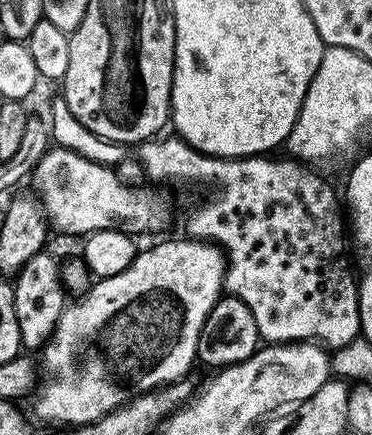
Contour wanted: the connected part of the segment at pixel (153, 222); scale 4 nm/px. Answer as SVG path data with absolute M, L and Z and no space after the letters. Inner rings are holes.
M51 145L43 154L42 159L36 164L32 173L33 193L42 204L46 221L51 227L63 230L66 234L79 234L85 236L94 233L95 230L162 230L174 218L174 210L170 207L170 198L161 194L161 189L153 185L129 186L118 179L117 169L109 165L102 165L86 159L75 151L59 145Z

